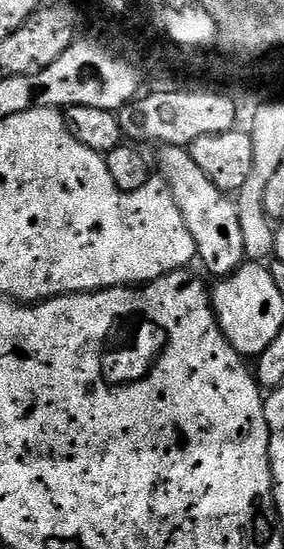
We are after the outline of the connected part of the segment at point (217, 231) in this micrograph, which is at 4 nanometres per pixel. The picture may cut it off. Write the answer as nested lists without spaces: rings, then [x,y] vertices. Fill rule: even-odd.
[[[164,145],[157,150],[156,169],[168,183],[192,239],[196,239],[197,260],[214,276],[214,279],[231,277],[247,260],[244,251],[244,234],[240,231],[240,215],[235,198],[226,193],[204,171],[200,171],[196,159],[192,159],[189,148],[181,145]]]

